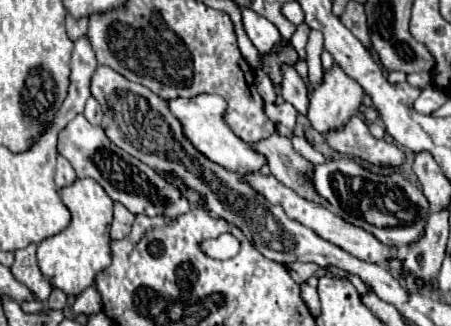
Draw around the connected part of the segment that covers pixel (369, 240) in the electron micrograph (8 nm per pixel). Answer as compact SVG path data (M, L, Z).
M248 171L242 175L242 179L256 191L260 193L262 197L266 197L272 205L280 205L284 209L284 213L290 217L290 219L296 219L298 223L310 227L314 233L318 233L322 239L342 247L344 251L348 251L350 255L362 259L362 261L370 261L370 263L386 263L386 257L396 257L396 249L390 249L386 245L382 245L372 233L366 233L364 229L358 229L354 225L350 225L348 221L344 221L342 217L334 215L332 211L328 211L324 205L316 203L316 201L310 201L310 199L304 199L300 197L296 191L292 191L290 187L282 185L280 181L276 181L272 175L262 175L260 171Z

